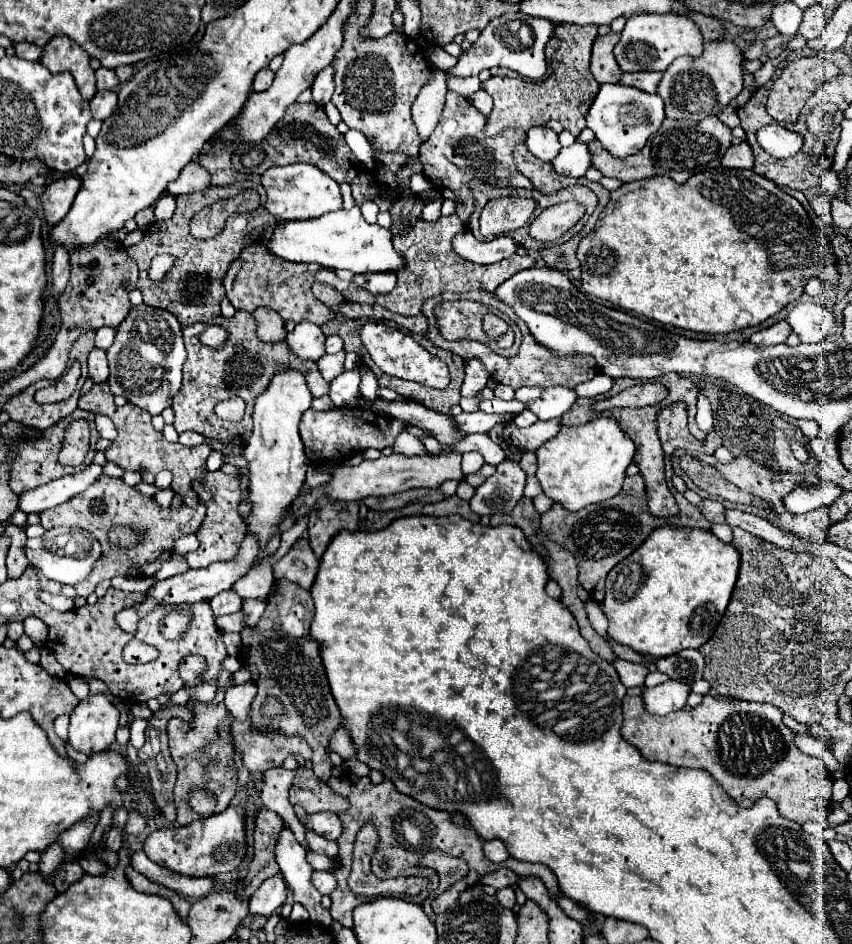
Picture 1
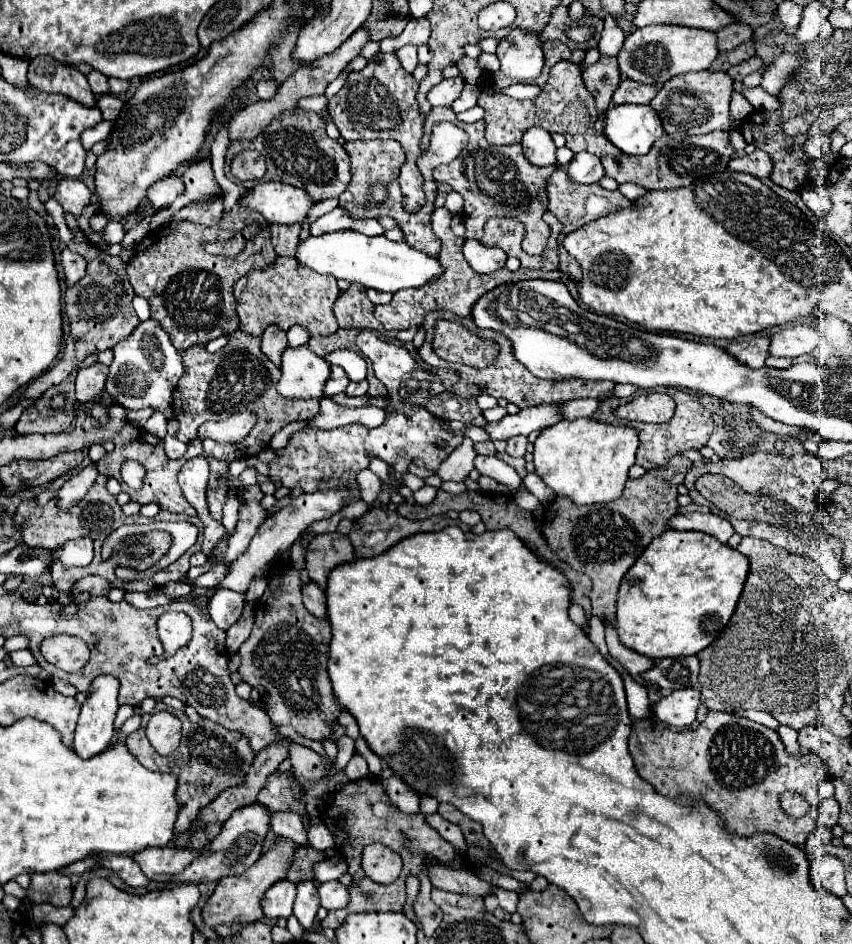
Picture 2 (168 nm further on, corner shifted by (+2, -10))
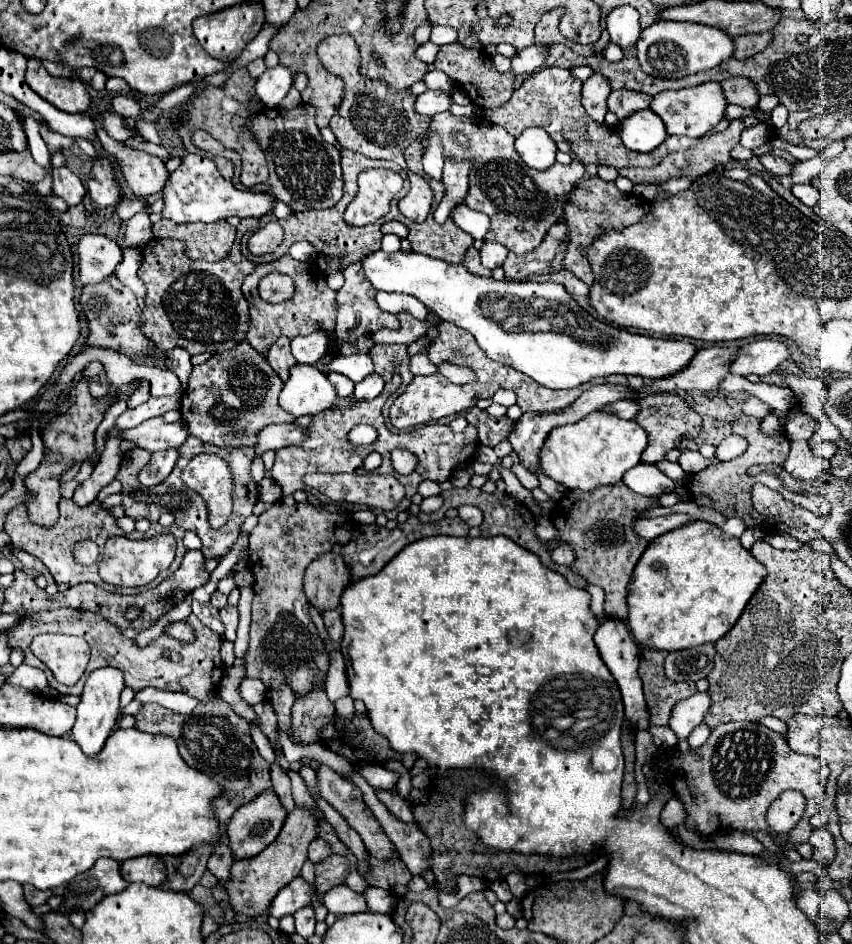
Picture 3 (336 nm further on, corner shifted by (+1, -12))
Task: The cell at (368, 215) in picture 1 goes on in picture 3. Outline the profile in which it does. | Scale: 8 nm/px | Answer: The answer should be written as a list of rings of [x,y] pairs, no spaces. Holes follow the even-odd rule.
[[[385,234],[381,240],[381,249],[393,253],[401,249],[401,238],[394,234]]]

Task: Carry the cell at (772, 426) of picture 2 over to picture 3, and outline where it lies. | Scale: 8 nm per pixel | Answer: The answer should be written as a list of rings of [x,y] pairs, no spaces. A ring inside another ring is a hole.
[[[750,396],[746,402],[744,402],[744,408],[742,408],[744,414],[748,416],[754,416],[754,418],[764,418],[766,416],[766,404],[754,396]]]

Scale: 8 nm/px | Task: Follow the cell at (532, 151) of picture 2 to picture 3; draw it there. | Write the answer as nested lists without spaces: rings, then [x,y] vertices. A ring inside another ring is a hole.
[[[528,128],[524,130],[514,144],[520,158],[536,170],[546,170],[556,162],[556,144],[542,128]]]

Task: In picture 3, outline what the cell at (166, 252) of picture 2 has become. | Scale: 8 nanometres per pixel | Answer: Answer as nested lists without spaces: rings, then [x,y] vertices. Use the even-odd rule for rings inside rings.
[[[244,218],[238,224],[240,232],[228,260],[216,264],[190,262],[184,256],[184,246],[180,240],[154,240],[146,246],[138,270],[138,278],[146,286],[146,302],[142,312],[144,322],[140,328],[160,350],[180,346],[192,356],[204,352],[222,354],[244,342],[248,332],[246,320],[250,320],[250,314],[240,286],[244,276],[248,276],[256,264],[250,264],[250,260],[240,252],[240,238],[254,226],[258,226],[256,218]]]

